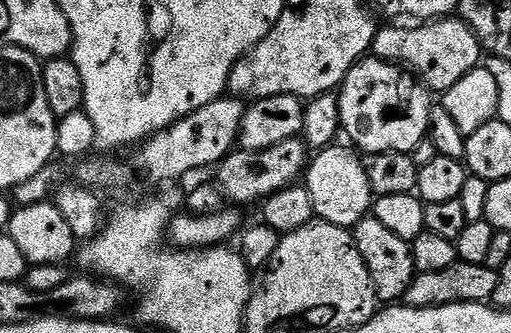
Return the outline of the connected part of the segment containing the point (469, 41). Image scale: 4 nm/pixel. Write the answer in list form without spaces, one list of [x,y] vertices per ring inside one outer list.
[[[447,16],[429,24],[411,26],[414,26],[411,30],[397,30],[394,26],[386,26],[382,30],[381,27],[374,35],[373,57],[401,64],[431,92],[445,92],[463,76],[468,76],[468,72],[479,69],[484,58],[482,45],[472,28],[461,18]]]

